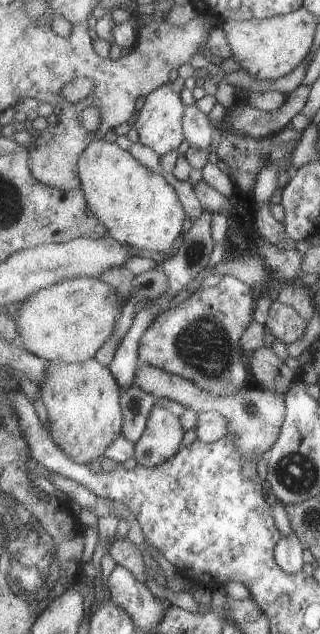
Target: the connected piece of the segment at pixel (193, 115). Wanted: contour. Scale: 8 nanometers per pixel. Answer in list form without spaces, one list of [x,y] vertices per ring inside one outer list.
[[[191,104],[186,107],[183,122],[187,145],[207,151],[207,148],[211,146],[211,140],[213,140],[213,126],[209,116],[199,106]]]

